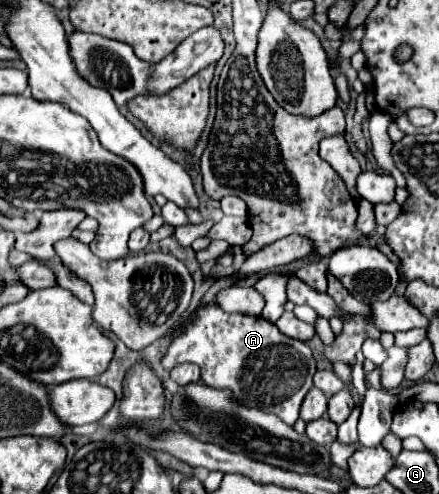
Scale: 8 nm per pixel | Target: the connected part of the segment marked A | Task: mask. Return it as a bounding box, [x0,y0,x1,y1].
[161,305,315,425]

